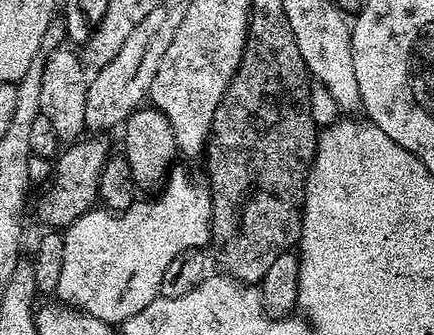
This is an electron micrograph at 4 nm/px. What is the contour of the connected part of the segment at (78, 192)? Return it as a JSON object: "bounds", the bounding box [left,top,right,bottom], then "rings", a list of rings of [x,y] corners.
{"bounds":[38,134,112,230],"rings":[[[94,134],[87,138],[79,139],[77,142],[71,143],[65,150],[59,151],[54,160],[54,172],[51,174],[48,183],[41,189],[42,197],[38,200],[38,216],[47,225],[50,230],[65,230],[69,228],[71,222],[76,218],[80,218],[84,213],[91,211],[99,203],[98,183],[100,182],[100,174],[106,165],[106,159],[112,155],[110,144],[101,135]]]}

